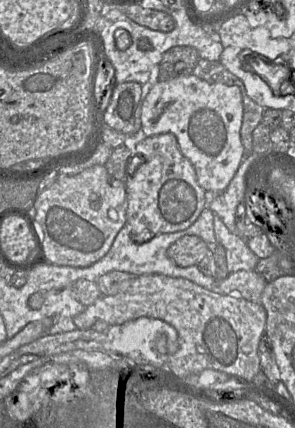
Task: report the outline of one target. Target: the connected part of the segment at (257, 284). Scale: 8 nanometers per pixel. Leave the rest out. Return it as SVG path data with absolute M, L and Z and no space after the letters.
M240 270L218 281L219 294L242 296L254 303L261 303L261 294L266 284L264 277L255 270Z

